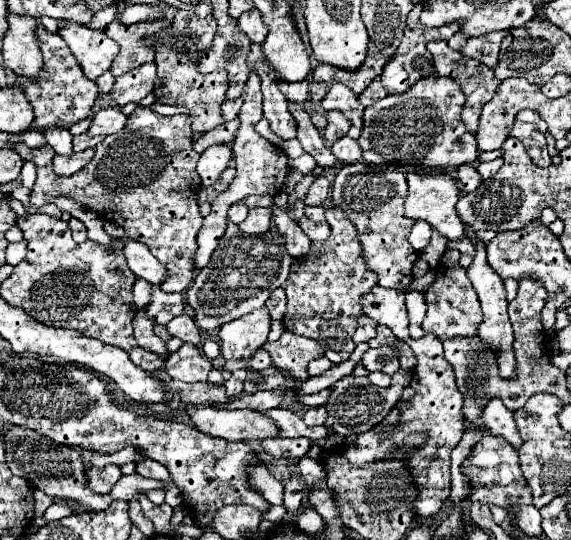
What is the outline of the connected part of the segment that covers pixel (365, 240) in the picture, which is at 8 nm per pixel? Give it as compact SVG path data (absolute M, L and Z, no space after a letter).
M361 161L341 167L333 181L333 207L341 207L357 227L367 267L379 275L381 287L393 287L399 291L407 291L409 283L413 283L411 269L417 261L417 253L407 241L409 231L415 225L415 219L403 215L405 195L405 173L389 167L377 169Z

